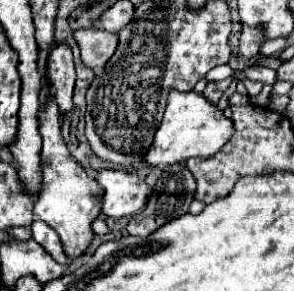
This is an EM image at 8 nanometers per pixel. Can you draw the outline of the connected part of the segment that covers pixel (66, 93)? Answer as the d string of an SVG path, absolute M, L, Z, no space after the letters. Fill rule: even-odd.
M60 42L52 48L48 56L46 82L56 88L56 104L60 112L62 114L68 112L72 108L72 92L74 92L74 82L76 82L72 50L68 44Z

